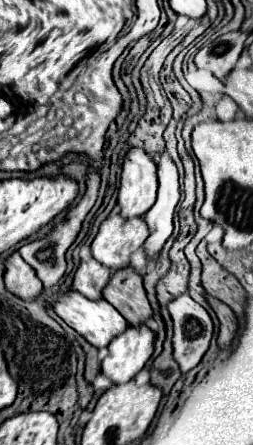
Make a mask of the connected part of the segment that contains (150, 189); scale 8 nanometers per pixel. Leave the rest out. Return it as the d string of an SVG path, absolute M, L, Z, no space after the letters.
M132 148L122 164L118 206L122 218L140 218L156 202L156 162L140 148Z

